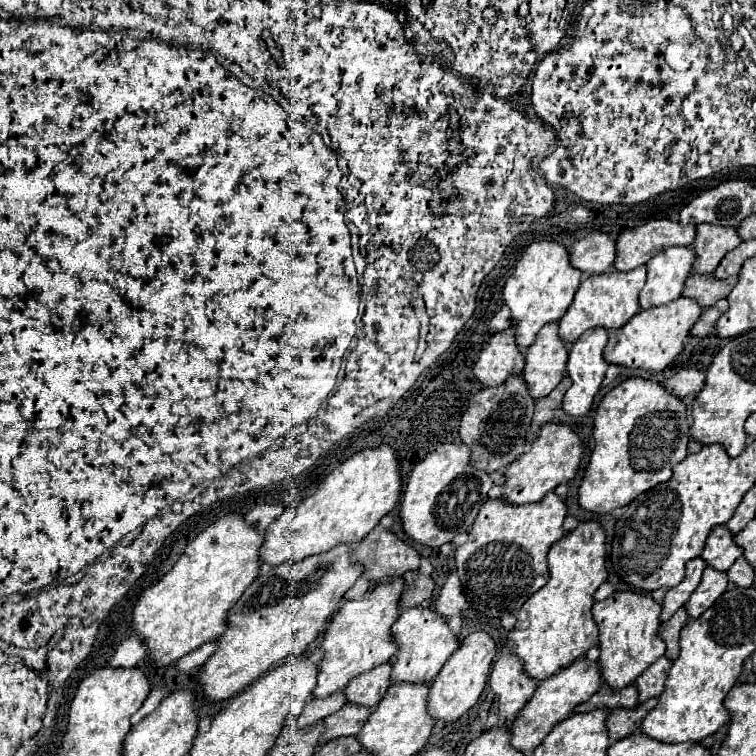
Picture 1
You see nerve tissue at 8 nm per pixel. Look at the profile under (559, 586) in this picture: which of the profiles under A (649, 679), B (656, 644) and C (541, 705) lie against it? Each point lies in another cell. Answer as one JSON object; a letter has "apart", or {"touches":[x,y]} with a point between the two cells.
{"A":"apart","B":{"touches":[595,623]},"C":{"touches":[561,670]}}

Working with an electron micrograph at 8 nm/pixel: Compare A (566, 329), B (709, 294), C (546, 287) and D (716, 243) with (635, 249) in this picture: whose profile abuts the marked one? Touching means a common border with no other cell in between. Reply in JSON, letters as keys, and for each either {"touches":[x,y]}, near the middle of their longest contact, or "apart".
{"A":{"touches":[627,270]},"B":"apart","C":"apart","D":{"touches":[695,235]}}

